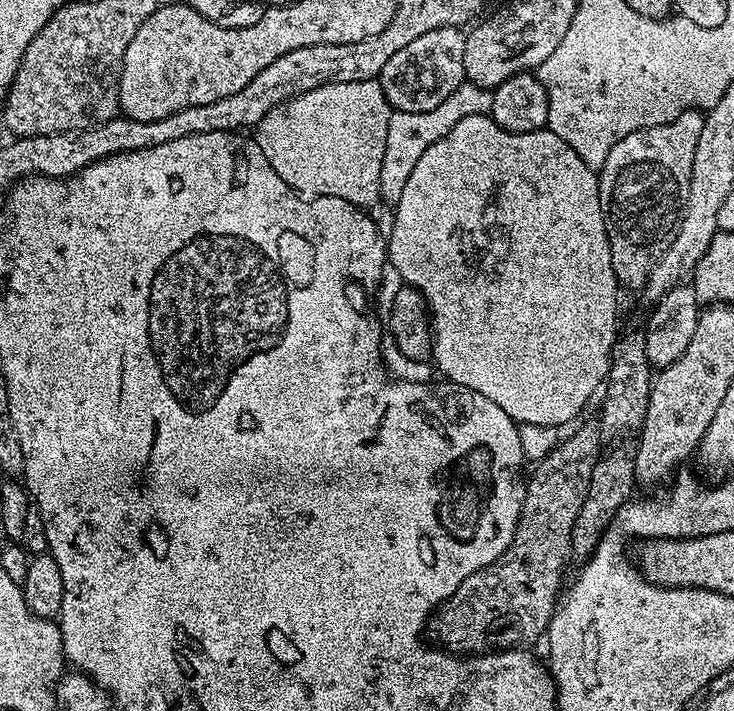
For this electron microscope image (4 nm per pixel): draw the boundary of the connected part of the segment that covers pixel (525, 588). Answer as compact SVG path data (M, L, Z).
M590 422L576 429L566 440L561 439L551 454L535 465L534 474L529 475L525 483L522 510L510 546L489 566L470 574L433 613L428 628L441 645L454 654L475 655L496 647L528 646L545 635L558 602L556 594L562 570L571 557L574 522L589 493L590 475L601 454L599 430L595 423Z

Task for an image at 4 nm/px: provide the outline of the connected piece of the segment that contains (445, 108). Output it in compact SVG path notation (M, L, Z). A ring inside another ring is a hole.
M467 82L460 84L446 102L434 106L434 110L425 112L398 112L392 110L389 114L387 127L386 148L382 157L381 170L381 198L389 206L395 206L398 198L402 198L402 190L406 187L406 181L410 178L410 170L418 163L418 158L426 154L429 146L434 146L438 138L446 138L462 118L471 116L486 116L492 110L492 93L487 88L479 88Z

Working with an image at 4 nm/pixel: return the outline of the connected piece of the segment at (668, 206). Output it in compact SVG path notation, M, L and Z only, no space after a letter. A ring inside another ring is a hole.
M689 110L662 126L634 130L634 134L626 134L626 138L622 138L622 142L618 142L614 150L606 154L606 162L598 169L600 209L604 215L612 269L621 289L643 289L644 283L650 278L650 270L654 270L658 258L662 258L676 234L684 199L690 190L690 166L694 166L694 146L698 146L698 134L702 134L704 118L703 111Z

